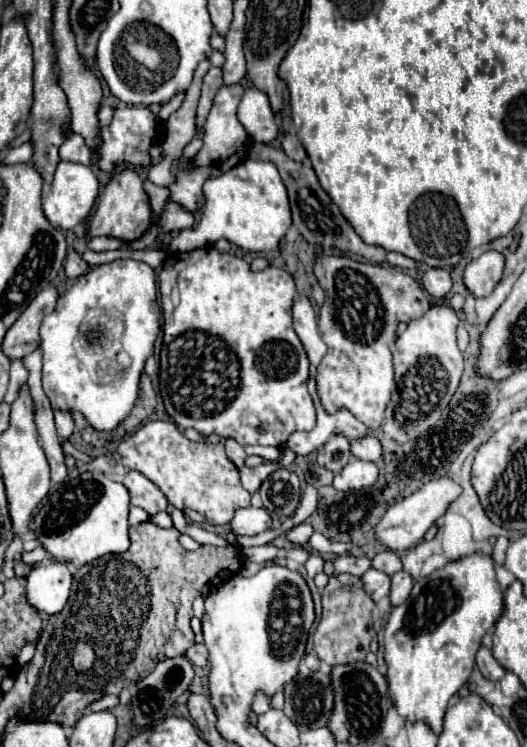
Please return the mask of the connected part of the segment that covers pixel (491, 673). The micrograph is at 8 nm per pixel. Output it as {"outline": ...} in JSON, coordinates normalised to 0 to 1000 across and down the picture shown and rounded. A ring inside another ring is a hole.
{"outline":[[[917,863],[905,871],[905,893],[909,893],[913,904],[932,909],[932,912],[943,912],[943,909],[951,909],[958,904],[958,896],[939,885],[932,871],[924,866],[917,866]]]}

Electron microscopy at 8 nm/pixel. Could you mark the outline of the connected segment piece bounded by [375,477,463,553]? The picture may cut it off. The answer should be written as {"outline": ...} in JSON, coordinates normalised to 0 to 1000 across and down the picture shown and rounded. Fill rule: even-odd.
{"outline":[[[833,639],[822,641],[814,647],[806,647],[799,655],[791,655],[784,663],[753,671],[746,679],[734,681],[734,687],[727,689],[727,695],[715,700],[712,711],[715,711],[715,724],[731,732],[738,732],[742,738],[765,740],[772,738],[772,732],[787,732],[803,716],[810,714],[810,708],[844,689],[844,684],[852,681],[852,676],[879,660],[875,649],[856,641],[856,639]]]}

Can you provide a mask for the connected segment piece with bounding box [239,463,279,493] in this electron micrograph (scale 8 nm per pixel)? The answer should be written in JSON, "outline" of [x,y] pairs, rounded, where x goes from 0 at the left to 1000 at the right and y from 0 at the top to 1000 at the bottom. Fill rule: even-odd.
{"outline":[[[499,620],[499,622],[480,625],[480,628],[476,628],[476,625],[457,625],[454,633],[457,633],[457,647],[461,647],[461,652],[465,652],[472,660],[491,657],[495,647],[499,647],[526,625],[529,625],[526,620]]]}

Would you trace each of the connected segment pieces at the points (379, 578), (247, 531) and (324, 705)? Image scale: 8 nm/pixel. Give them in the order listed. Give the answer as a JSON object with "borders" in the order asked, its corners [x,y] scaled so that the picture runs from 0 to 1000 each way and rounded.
{"borders":[[[[696,762],[689,770],[685,770],[685,778],[689,778],[689,788],[693,794],[715,807],[719,802],[734,799],[738,797],[738,786],[742,786],[742,775],[738,770],[715,764],[715,762]]],[[[484,679],[450,681],[438,697],[438,705],[446,716],[488,716],[514,708],[514,689],[499,679],[495,681],[484,681]]],[[[609,890],[590,901],[564,901],[541,917],[541,957],[564,971],[567,979],[605,976],[624,971],[632,954],[632,920],[628,893]]]]}

